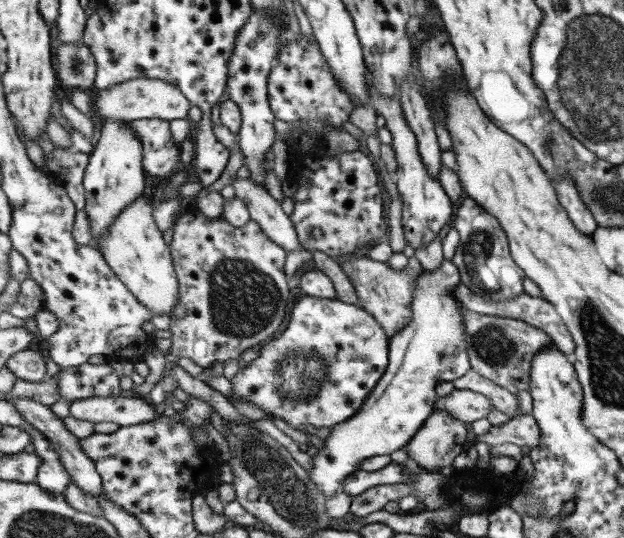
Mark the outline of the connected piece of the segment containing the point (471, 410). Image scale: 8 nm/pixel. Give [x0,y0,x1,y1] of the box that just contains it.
[435,388,492,424]

